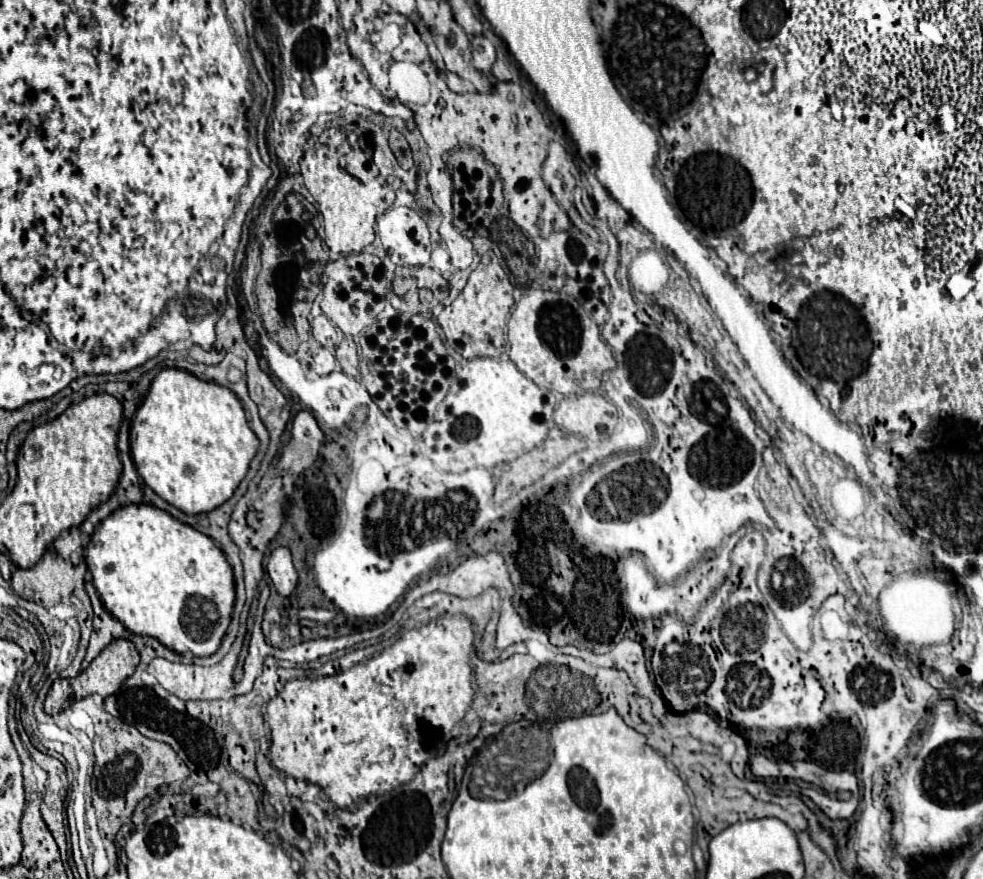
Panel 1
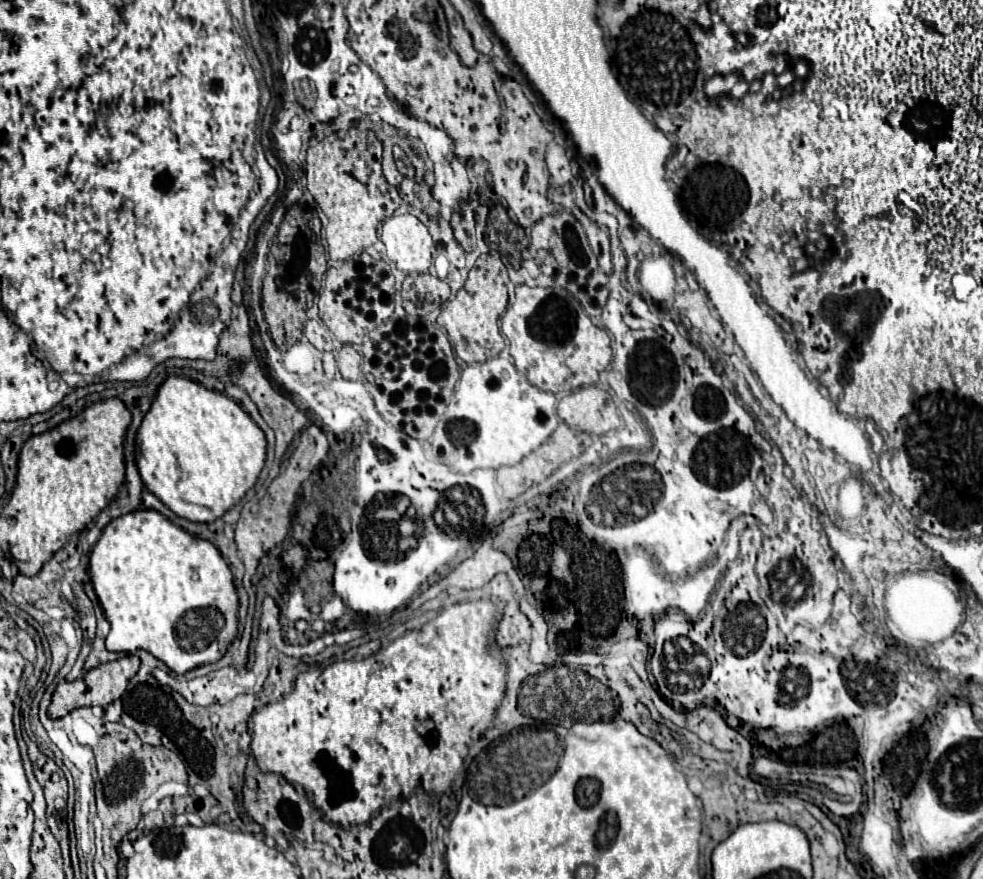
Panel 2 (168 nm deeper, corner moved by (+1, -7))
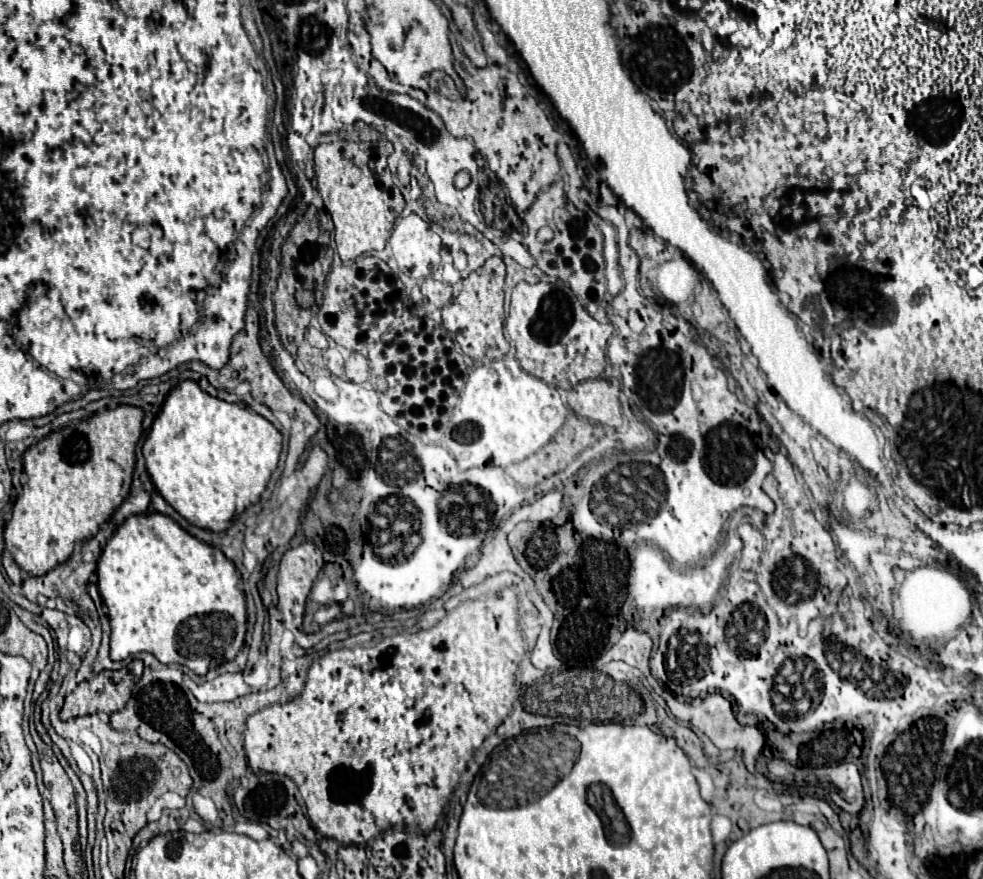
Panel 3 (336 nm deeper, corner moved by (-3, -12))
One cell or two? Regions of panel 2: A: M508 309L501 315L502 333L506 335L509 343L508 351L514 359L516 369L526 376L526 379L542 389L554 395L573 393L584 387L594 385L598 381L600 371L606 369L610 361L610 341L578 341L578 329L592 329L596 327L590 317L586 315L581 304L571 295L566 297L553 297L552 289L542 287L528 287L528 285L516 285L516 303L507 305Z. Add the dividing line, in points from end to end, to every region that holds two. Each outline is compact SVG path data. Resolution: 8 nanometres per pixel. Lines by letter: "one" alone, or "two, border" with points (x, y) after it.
A: one

